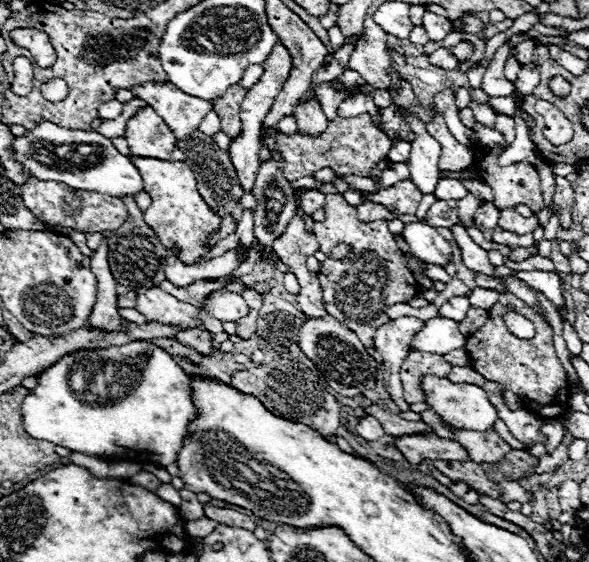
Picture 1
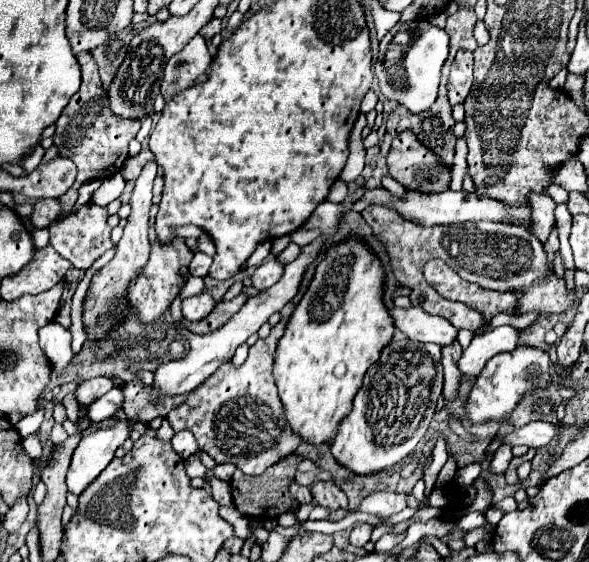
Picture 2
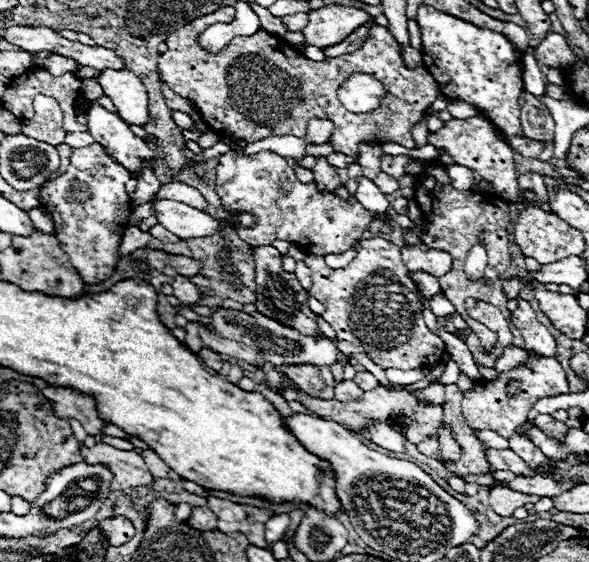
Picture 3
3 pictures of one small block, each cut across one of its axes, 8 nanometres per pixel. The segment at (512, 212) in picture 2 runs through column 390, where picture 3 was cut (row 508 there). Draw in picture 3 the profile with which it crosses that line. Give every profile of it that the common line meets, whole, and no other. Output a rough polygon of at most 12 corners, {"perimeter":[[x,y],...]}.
{"perimeter":[[194,506],[188,524],[198,530],[216,530],[212,510]]}

